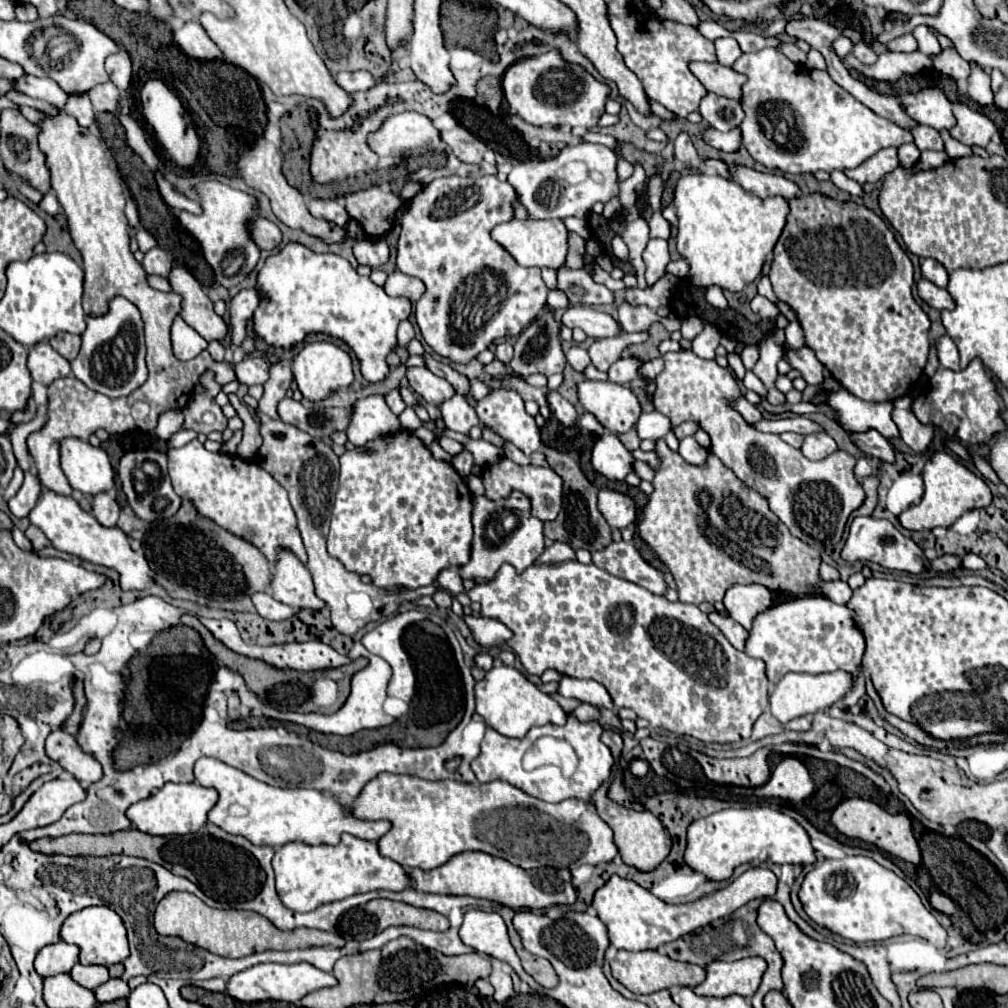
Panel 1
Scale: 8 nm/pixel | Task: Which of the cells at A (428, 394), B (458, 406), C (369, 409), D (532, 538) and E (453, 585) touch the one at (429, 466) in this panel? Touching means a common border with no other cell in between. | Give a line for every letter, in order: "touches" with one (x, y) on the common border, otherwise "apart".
A: apart
B: apart
C: touches (378, 437)
D: touches (472, 533)
E: touches (442, 570)

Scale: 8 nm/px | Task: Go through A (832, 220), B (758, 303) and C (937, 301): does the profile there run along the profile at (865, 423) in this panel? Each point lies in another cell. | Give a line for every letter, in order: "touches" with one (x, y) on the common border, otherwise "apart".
A: touches (862, 398)
B: apart
C: apart

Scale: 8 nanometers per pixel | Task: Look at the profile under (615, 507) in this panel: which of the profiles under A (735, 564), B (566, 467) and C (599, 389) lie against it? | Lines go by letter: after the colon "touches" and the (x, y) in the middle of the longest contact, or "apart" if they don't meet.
A: touches (638, 518)
B: touches (600, 511)
C: apart

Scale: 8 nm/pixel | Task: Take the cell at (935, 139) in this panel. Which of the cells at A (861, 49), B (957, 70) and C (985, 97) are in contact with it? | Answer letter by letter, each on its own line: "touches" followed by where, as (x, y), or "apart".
A: apart
B: apart
C: apart

